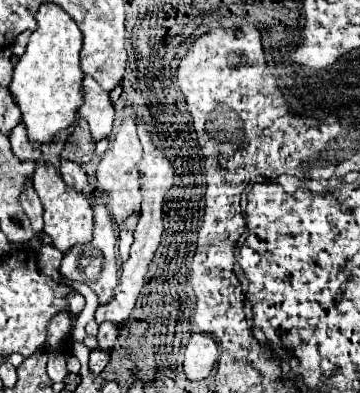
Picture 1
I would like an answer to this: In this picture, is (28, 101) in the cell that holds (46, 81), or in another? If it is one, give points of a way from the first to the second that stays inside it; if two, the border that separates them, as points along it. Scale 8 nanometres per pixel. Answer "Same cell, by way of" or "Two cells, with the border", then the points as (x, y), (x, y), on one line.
Same cell, by way of (41, 95)

